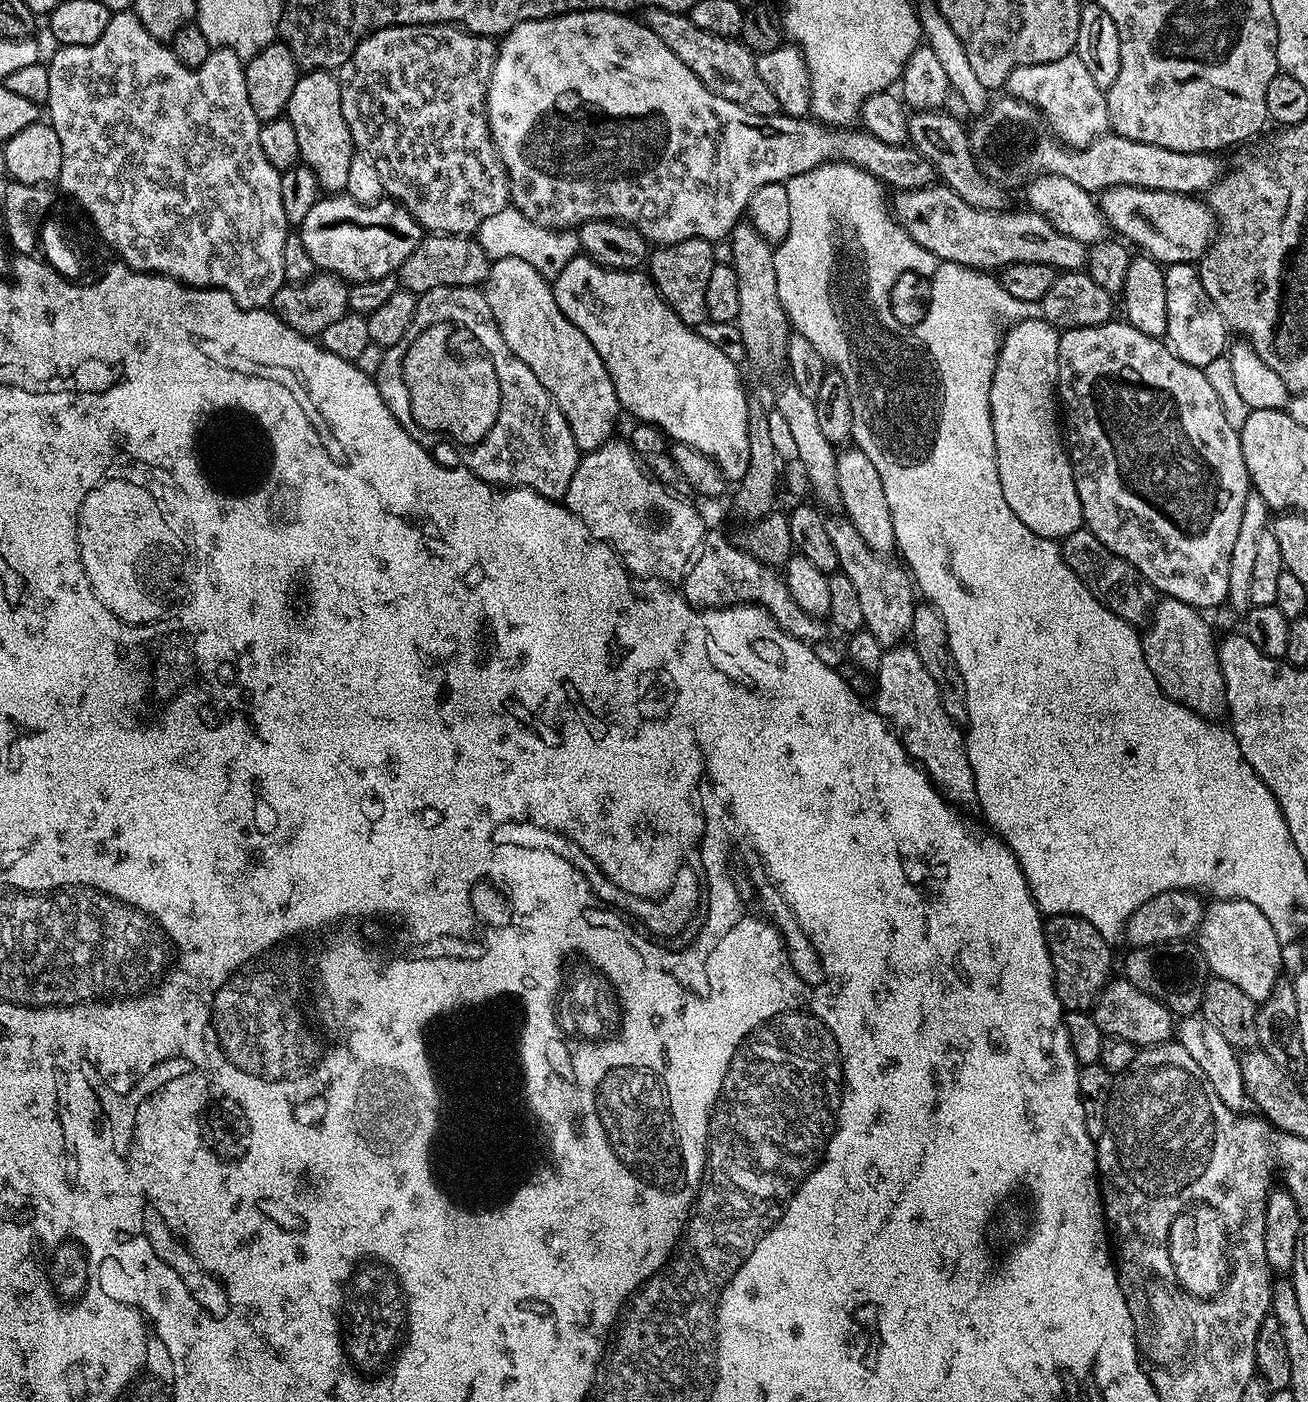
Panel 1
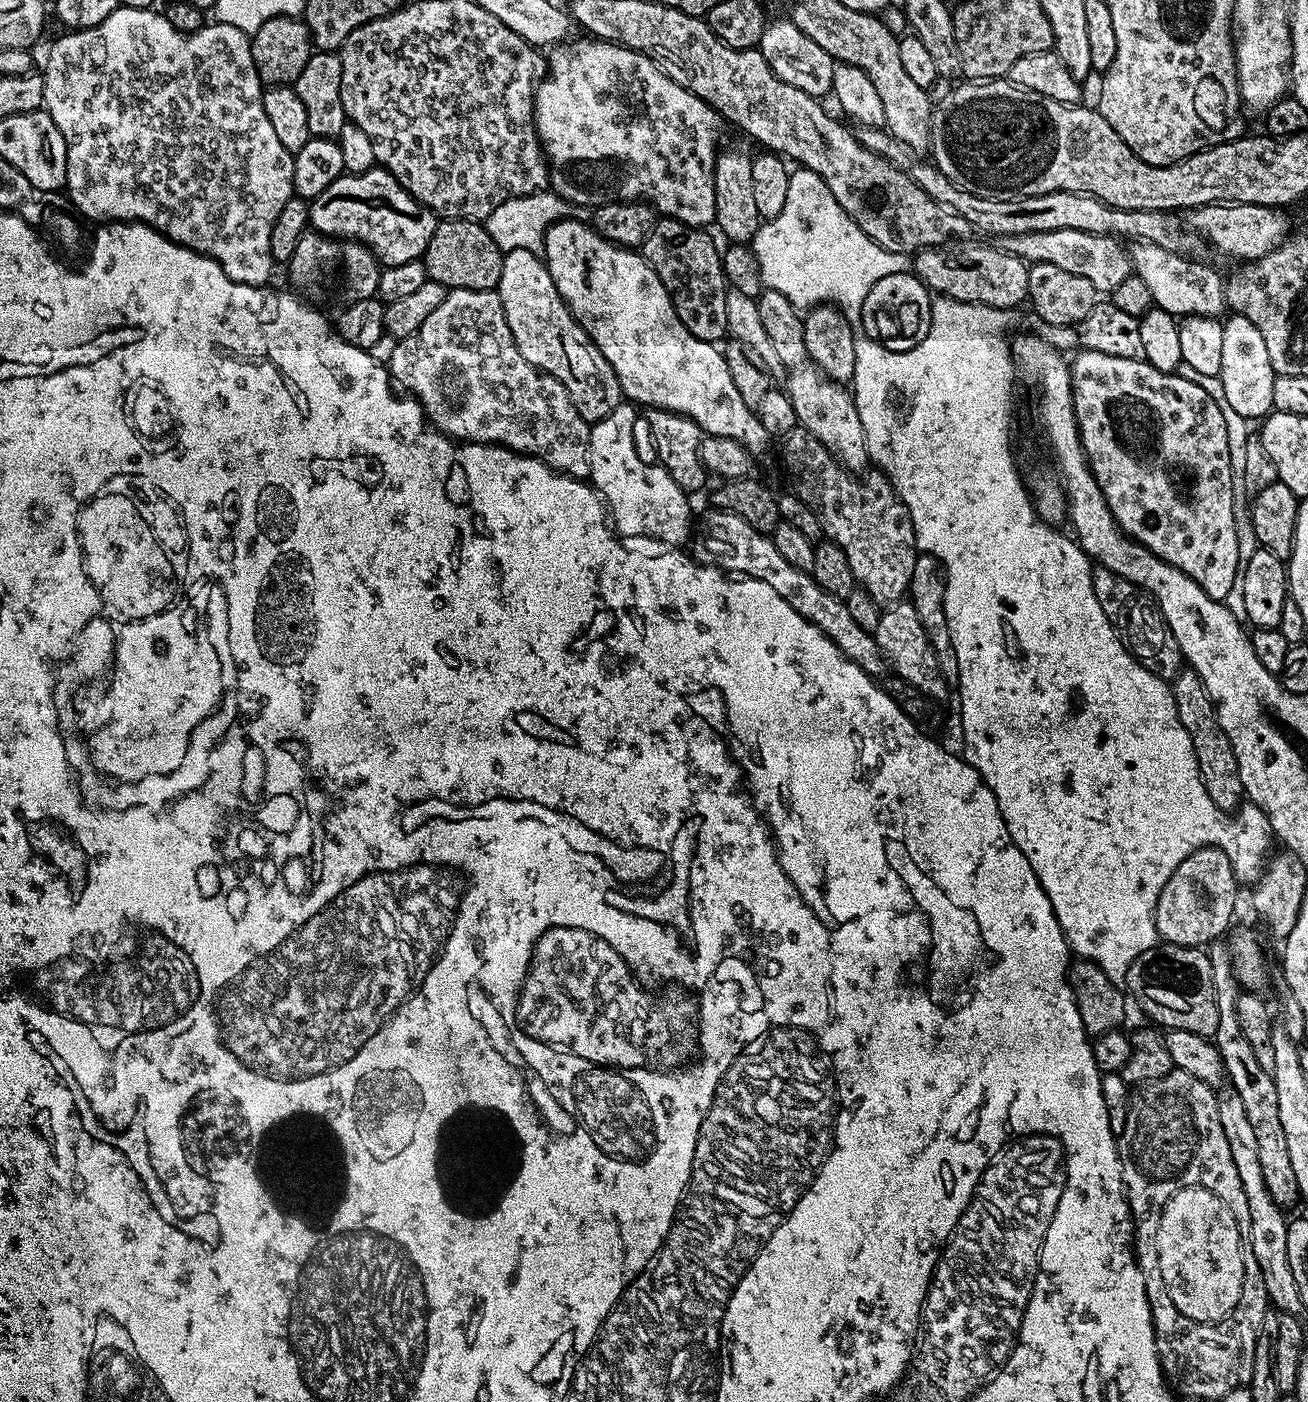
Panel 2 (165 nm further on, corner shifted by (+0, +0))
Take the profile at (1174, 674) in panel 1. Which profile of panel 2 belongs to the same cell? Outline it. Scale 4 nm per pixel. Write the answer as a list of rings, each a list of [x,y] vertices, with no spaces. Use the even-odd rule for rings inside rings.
[[[1181,670],[1171,681],[1170,687],[1178,718],[1182,726],[1186,726],[1190,742],[1194,742],[1194,754],[1198,758],[1198,770],[1206,786],[1206,794],[1210,794],[1214,804],[1223,812],[1235,813],[1245,799],[1242,778],[1238,774],[1238,758],[1234,758],[1234,746],[1230,746],[1230,738],[1218,722],[1216,706],[1210,694],[1206,694],[1202,678],[1198,678],[1198,674],[1191,670]]]

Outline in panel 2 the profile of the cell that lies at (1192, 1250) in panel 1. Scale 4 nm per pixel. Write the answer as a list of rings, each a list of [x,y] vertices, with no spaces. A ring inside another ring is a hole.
[[[1200,1187],[1180,1188],[1161,1207],[1155,1251],[1159,1258],[1159,1269],[1162,1270],[1163,1284],[1171,1296],[1175,1310],[1192,1321],[1213,1324],[1235,1311],[1244,1277],[1246,1254],[1242,1250],[1244,1251],[1244,1244],[1240,1239],[1235,1212],[1212,1191]]]

